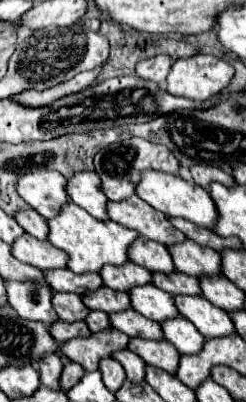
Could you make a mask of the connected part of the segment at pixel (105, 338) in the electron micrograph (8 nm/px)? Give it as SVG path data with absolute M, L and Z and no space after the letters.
M109 327L103 333L95 333L91 337L75 337L59 345L59 353L65 355L69 361L79 363L85 371L95 371L99 359L111 357L111 353L125 349L129 337L119 333L117 329Z

